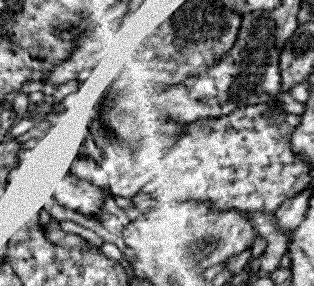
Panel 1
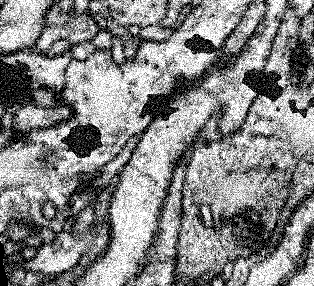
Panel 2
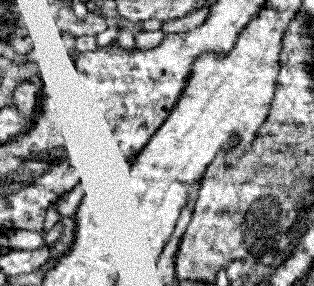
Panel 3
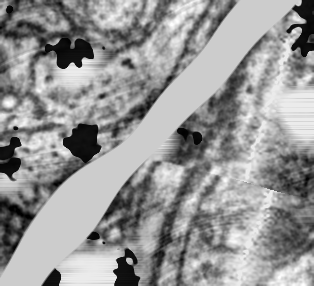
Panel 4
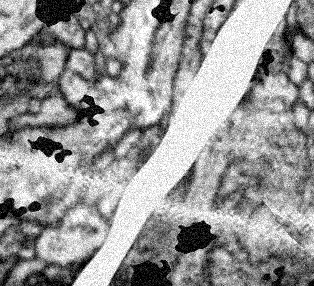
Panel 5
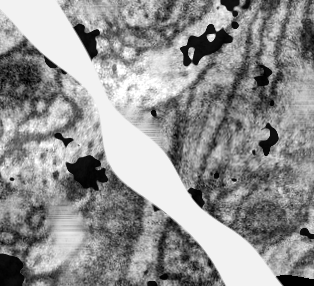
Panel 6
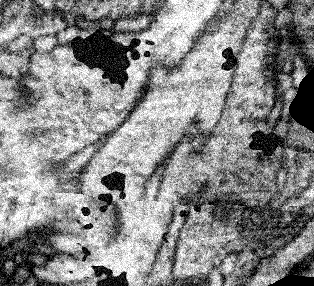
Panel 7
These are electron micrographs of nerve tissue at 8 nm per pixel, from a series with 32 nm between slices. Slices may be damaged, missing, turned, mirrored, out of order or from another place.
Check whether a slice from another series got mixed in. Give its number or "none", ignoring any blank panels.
1

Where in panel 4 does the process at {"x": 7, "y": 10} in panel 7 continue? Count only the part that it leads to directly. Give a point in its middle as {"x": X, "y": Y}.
{"x": 33, "y": 8}

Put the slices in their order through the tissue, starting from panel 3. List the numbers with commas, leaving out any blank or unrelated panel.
3, 7, 2, 4, 6, 5

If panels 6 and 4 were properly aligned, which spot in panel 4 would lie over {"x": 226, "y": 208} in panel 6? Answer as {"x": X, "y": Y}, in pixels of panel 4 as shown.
{"x": 233, "y": 229}

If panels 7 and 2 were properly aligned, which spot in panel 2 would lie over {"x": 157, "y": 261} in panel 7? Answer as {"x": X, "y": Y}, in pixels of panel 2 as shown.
{"x": 148, "y": 271}

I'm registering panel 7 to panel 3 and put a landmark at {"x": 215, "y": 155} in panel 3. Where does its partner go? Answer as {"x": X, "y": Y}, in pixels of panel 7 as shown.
{"x": 173, "y": 153}

